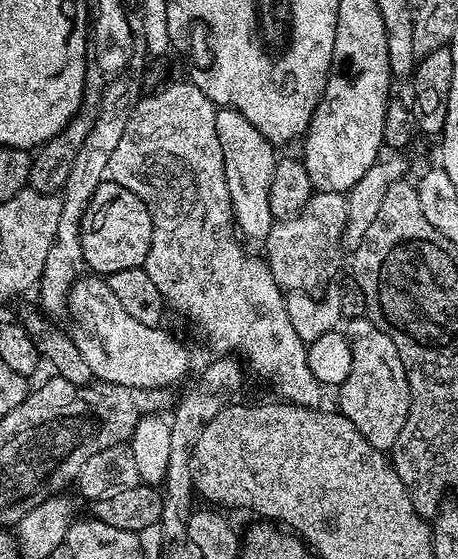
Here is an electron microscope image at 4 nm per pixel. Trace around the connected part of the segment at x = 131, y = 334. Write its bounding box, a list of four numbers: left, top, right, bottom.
[66,275,187,389]

